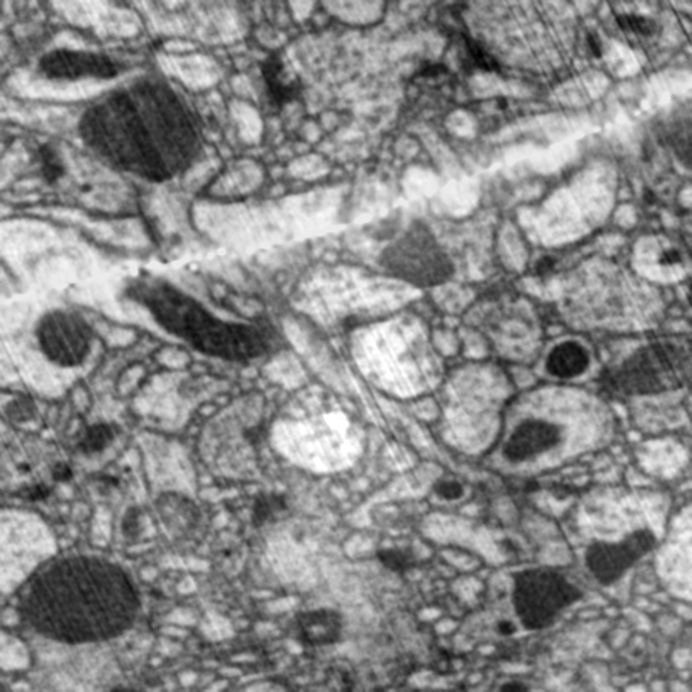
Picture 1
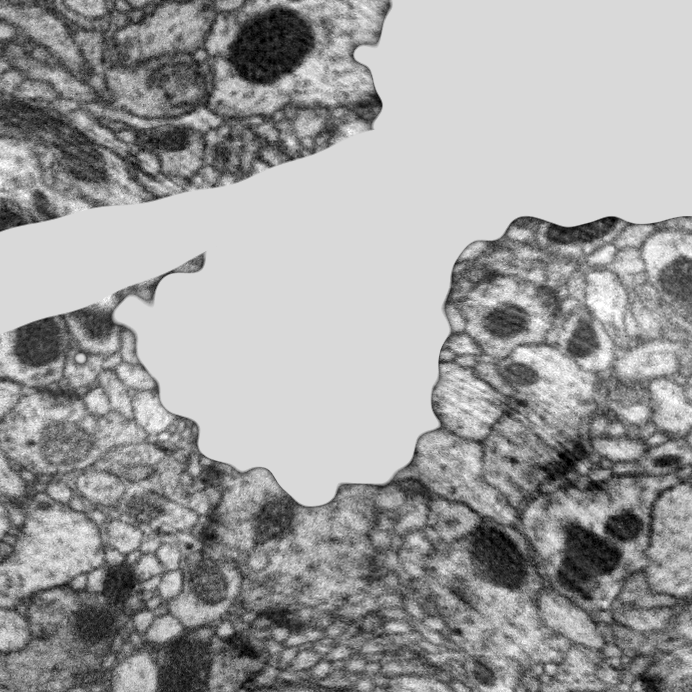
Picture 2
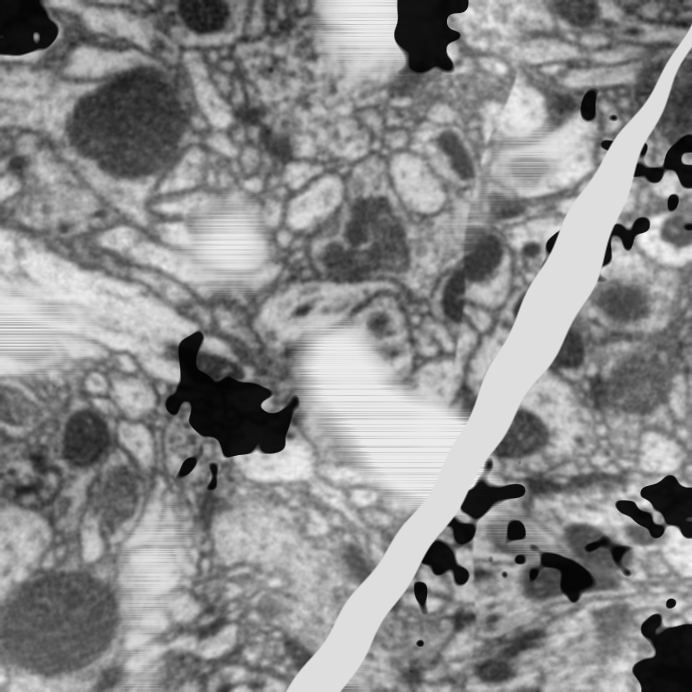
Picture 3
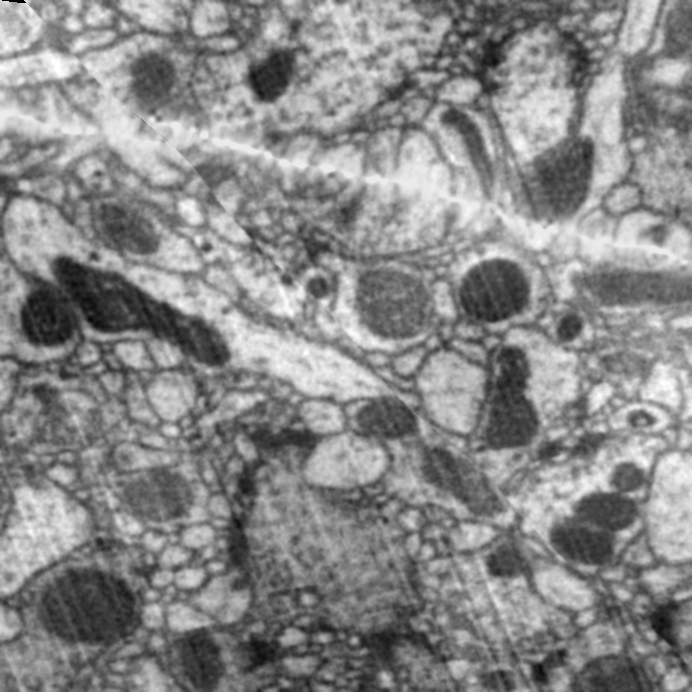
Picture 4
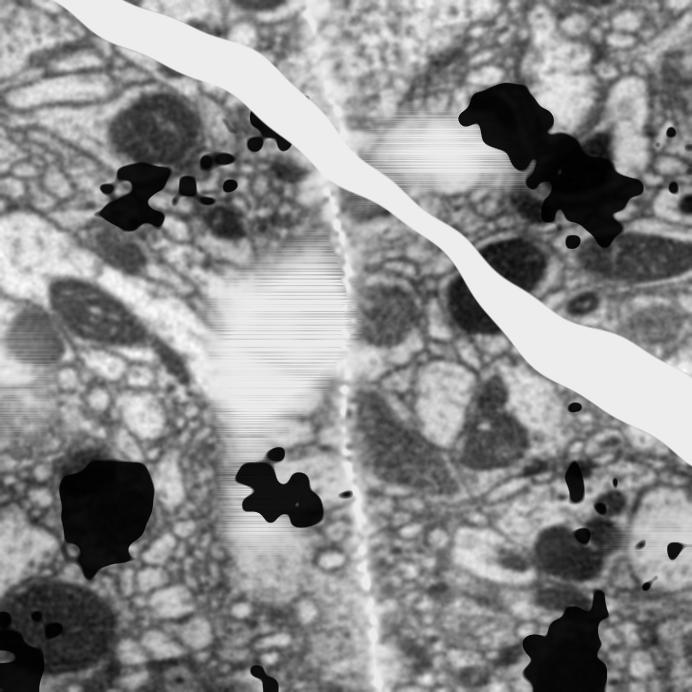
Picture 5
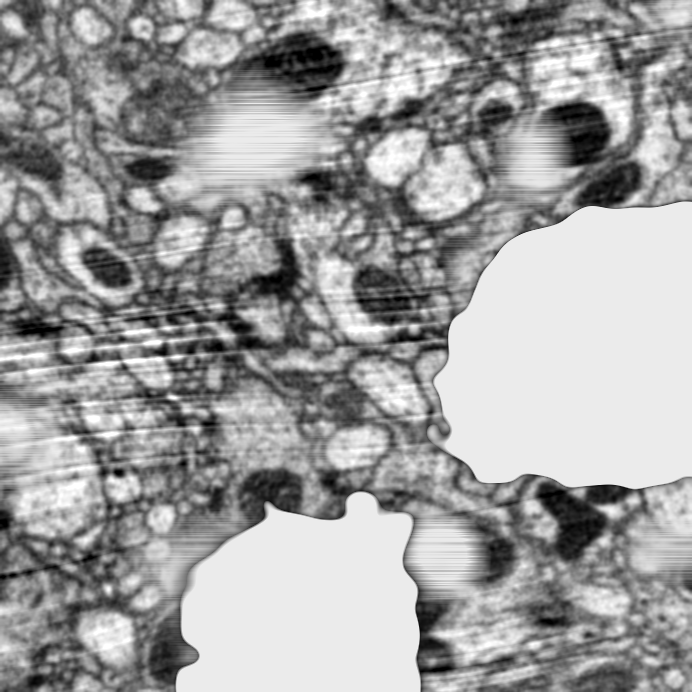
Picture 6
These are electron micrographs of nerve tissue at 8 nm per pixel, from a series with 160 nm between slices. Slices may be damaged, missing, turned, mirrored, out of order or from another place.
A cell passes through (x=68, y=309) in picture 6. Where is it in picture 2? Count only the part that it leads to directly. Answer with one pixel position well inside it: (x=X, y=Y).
(x=119, y=394)

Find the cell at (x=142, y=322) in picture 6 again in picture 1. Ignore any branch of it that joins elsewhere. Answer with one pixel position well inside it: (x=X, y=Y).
(x=116, y=337)

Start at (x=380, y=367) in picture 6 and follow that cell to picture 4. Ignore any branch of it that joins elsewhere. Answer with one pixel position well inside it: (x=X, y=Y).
(x=114, y=299)

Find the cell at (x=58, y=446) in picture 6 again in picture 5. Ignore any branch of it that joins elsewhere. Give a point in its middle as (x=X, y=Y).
(x=11, y=549)

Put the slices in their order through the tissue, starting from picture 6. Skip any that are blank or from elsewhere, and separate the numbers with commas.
6, 2, 4, 5, 3, 1

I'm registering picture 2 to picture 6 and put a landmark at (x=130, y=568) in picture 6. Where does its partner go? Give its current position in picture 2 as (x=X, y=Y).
(x=139, y=598)

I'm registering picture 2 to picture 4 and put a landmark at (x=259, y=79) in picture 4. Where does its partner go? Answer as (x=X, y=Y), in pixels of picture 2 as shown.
(x=264, y=53)

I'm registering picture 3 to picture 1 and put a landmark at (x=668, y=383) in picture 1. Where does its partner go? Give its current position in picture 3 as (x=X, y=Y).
(x=651, y=403)

